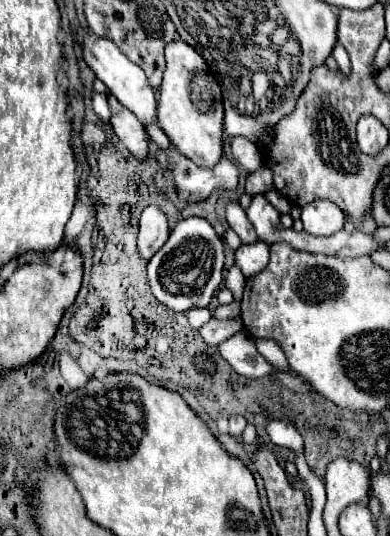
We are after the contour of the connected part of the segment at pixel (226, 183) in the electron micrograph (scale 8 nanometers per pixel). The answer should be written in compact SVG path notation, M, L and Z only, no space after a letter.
M170 145L168 149L156 149L156 161L162 173L174 177L176 195L184 203L206 201L212 195L212 191L220 185L222 189L236 189L238 185L238 167L226 157L222 157L222 161L216 167L204 169L188 157L180 155L180 151L176 151L176 147Z

